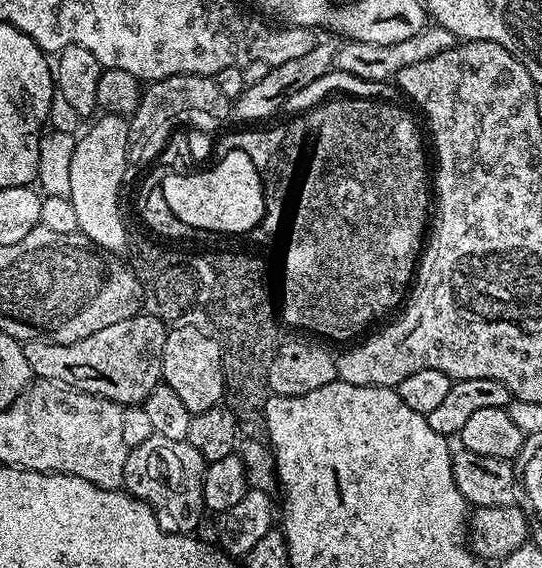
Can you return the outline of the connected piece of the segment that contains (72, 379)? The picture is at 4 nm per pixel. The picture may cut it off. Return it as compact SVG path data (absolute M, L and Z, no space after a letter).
M140 313L117 325L72 343L23 343L32 376L55 379L90 395L100 395L120 405L139 405L163 377L163 350L169 327L154 313Z

